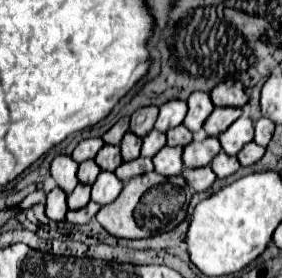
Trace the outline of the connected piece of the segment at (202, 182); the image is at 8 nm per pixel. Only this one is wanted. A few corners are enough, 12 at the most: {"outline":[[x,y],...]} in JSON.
{"outline":[[209,165],[187,169],[183,173],[189,187],[205,191],[215,173]]}

